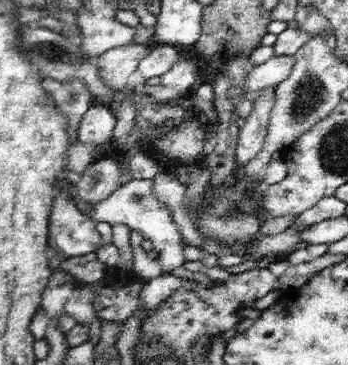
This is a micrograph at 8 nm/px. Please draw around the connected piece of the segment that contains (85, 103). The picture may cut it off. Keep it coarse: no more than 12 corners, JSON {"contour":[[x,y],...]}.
{"contour":[[49,76],[41,86],[68,120],[69,144],[77,142],[80,120],[93,93],[75,76]]}

